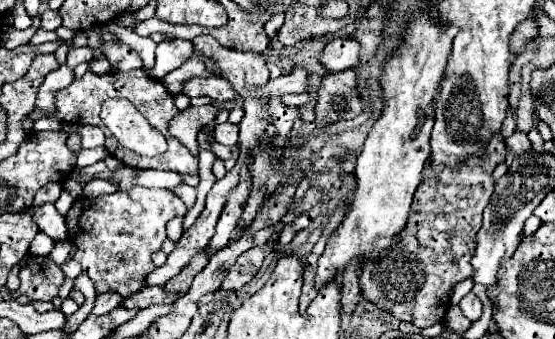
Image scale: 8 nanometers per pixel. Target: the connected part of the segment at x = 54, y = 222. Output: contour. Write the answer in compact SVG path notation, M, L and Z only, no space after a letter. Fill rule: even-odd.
M43 203L37 209L29 207L25 211L33 215L33 221L37 223L37 227L43 233L47 233L53 241L65 241L69 237L67 227L65 227L65 219L59 215L59 211L55 209L53 203Z

